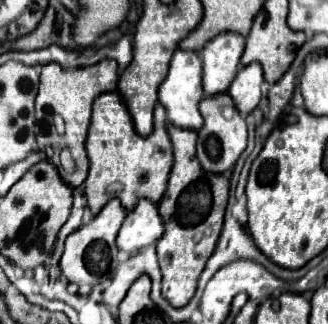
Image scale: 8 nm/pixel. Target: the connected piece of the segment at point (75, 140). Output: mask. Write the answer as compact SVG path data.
M103 60L103 62L95 64L95 66L75 68L75 70L63 70L59 64L47 64L47 66L43 66L43 70L41 70L41 84L39 84L37 100L35 100L37 138L39 138L39 144L41 144L41 150L49 152L49 160L59 166L59 162L57 162L59 148L57 148L57 146L53 148L53 142L49 142L49 134L51 134L53 128L55 128L55 120L59 120L59 118L63 120L63 128L65 128L63 142L65 142L65 146L69 146L71 156L73 156L77 168L75 168L73 174L65 174L65 172L61 172L61 174L63 174L65 184L69 184L69 186L73 186L73 188L81 186L81 184L85 182L85 178L87 178L87 172L89 172L89 160L87 160L87 152L85 152L85 140L87 140L87 128L89 128L89 122L91 122L91 104L93 104L93 100L95 100L97 96L101 96L101 94L105 94L105 92L115 92L115 90L117 90L117 82L119 82L119 66L117 66L117 62L113 62L113 60Z

